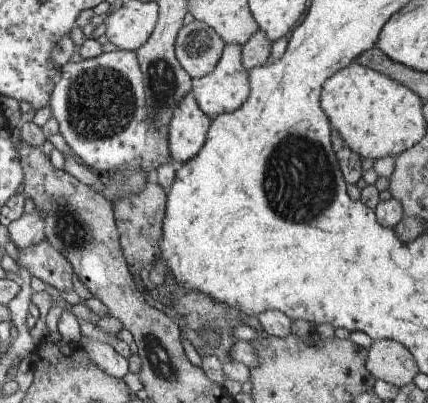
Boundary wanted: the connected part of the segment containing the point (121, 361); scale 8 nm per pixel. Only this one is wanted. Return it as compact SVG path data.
M80 334L77 345L89 354L90 360L106 374L121 379L127 372L127 359L114 352L108 343L89 341Z

